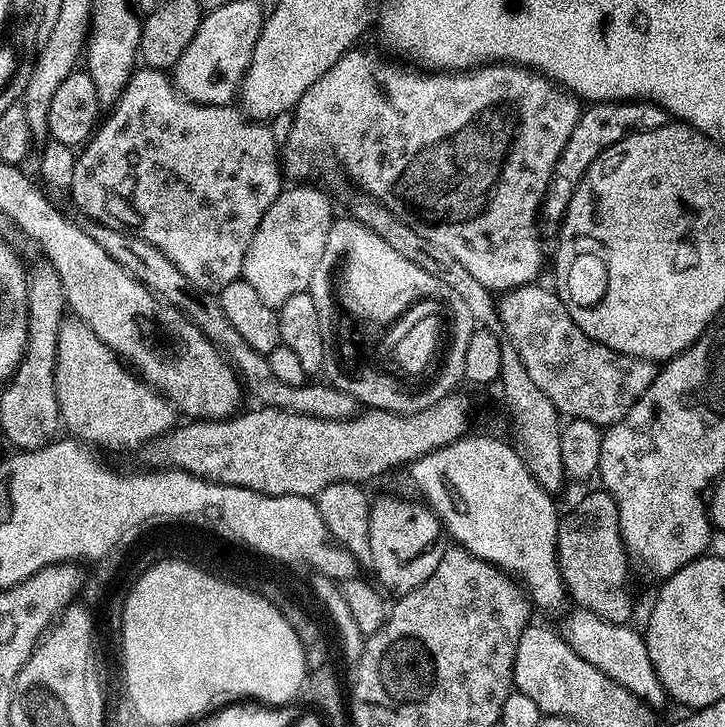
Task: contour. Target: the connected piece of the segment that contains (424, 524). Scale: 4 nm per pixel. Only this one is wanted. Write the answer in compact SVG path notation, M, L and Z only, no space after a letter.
M380 496L371 501L369 510L369 542L370 565L376 571L376 576L395 594L403 594L422 586L426 578L434 572L439 559L442 558L446 547L445 541L436 540L442 536L440 519L432 513L432 509L419 499L403 500L400 496Z

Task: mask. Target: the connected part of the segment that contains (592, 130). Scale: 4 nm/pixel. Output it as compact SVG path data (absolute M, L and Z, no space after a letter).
M592 102L581 111L578 122L566 138L566 146L556 163L555 175L560 176L568 183L568 186L579 184L580 179L586 174L586 170L594 163L602 153L610 146L618 143L623 136L631 132L645 132L654 130L669 123L668 111L656 104L647 102Z

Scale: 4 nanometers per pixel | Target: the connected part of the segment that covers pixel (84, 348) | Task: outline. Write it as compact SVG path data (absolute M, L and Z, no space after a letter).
M75 318L60 322L56 343L56 401L63 427L69 428L75 439L97 444L92 445L97 449L136 448L147 440L164 437L178 424L178 413L172 403L141 380L86 322Z

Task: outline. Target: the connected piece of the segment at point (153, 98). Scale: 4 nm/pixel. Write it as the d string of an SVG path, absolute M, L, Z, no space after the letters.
M147 66L137 67L133 71L130 82L126 82L126 90L122 90L122 98L118 98L118 102L111 105L109 112L112 113L99 121L94 135L83 145L84 153L80 152L76 157L70 194L73 202L81 208L81 213L114 230L122 230L150 242L150 246L162 250L162 254L166 254L166 258L170 258L170 262L174 262L174 266L178 266L178 270L182 270L182 274L186 274L186 278L190 278L190 282L194 282L194 286L204 292L219 294L226 286L230 286L230 282L241 279L246 250L254 238L254 230L258 230L258 222L262 222L266 210L270 210L270 206L282 191L282 148L278 140L276 144L275 134L268 129L271 127L267 123L249 118L236 106L195 104L178 91L167 71Z

